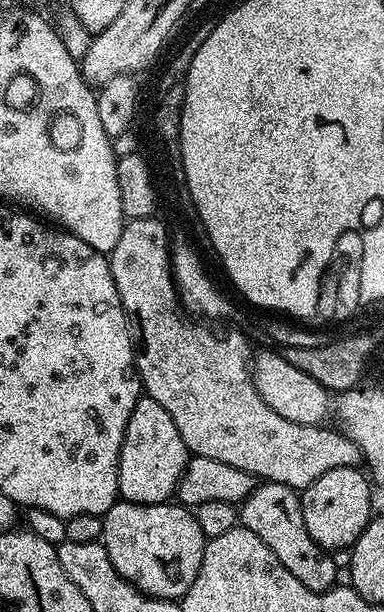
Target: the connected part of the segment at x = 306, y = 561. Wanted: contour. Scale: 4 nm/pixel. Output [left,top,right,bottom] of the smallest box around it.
[239,482,337,592]

